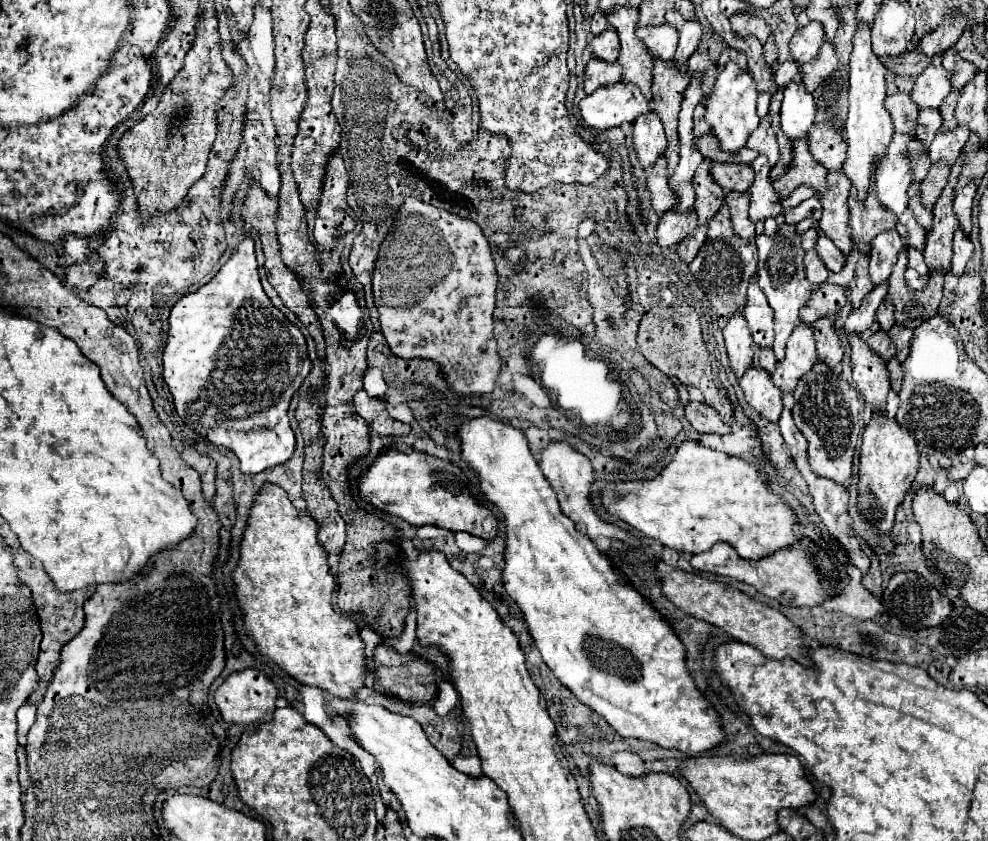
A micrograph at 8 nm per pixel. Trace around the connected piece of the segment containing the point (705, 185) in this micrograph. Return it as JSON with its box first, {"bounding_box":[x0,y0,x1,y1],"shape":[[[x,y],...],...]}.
{"bounding_box":[694,159,724,225],"shape":[[[704,159],[700,169],[696,169],[696,177],[694,177],[694,189],[696,189],[694,209],[698,213],[698,223],[700,225],[706,225],[718,213],[718,209],[724,201],[722,187],[712,181],[710,165],[712,165],[712,161]]]}

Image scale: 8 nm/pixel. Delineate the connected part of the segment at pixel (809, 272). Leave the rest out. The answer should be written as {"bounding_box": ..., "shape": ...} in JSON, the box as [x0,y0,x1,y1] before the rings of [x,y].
{"bounding_box":[804,249,828,287],"shape":[[[814,249],[806,251],[806,255],[804,255],[804,271],[806,271],[806,279],[814,287],[822,285],[828,279],[828,269],[826,269],[824,261],[820,261],[820,257],[818,257],[818,253]]]}

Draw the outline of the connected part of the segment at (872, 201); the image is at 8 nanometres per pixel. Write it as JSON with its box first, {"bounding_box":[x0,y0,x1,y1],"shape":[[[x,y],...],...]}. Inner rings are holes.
{"bounding_box":[848,189,898,253],"shape":[[[850,189],[848,197],[850,207],[850,229],[852,241],[856,241],[860,253],[866,253],[872,239],[886,231],[894,229],[898,217],[892,217],[888,209],[880,209],[880,201],[876,201],[876,191],[870,189],[866,201],[856,201],[856,189]]]}

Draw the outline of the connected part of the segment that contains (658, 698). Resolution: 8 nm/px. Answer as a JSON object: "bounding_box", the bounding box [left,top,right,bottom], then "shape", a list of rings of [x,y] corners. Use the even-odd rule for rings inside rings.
{"bounding_box":[454,415,726,757],"shape":[[[458,415],[454,421],[460,427],[458,435],[462,441],[462,459],[478,473],[480,491],[506,517],[506,567],[502,573],[504,587],[522,609],[534,645],[542,653],[542,659],[550,671],[584,705],[592,707],[600,717],[604,717],[620,737],[652,741],[664,749],[676,749],[686,757],[722,747],[726,743],[722,719],[696,687],[686,669],[686,647],[658,615],[658,611],[626,583],[626,579],[612,567],[610,559],[606,559],[606,555],[600,553],[592,541],[596,537],[608,537],[618,539],[632,549],[642,545],[638,537],[602,521],[596,515],[594,503],[590,501],[594,471],[588,457],[574,451],[568,443],[558,441],[550,443],[542,451],[542,461],[538,467],[520,429],[488,417],[466,419]],[[574,523],[582,523],[590,537],[580,533]]]}

